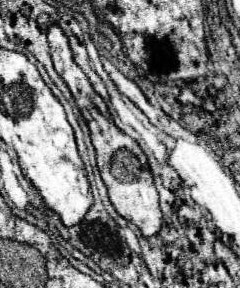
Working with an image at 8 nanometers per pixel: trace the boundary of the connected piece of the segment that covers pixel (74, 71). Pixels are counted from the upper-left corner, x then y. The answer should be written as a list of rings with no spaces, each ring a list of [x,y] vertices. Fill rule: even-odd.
[[[52,25],[48,29],[48,43],[50,43],[50,49],[52,49],[54,69],[58,71],[58,75],[70,87],[70,91],[72,91],[72,95],[74,95],[74,99],[76,99],[76,103],[78,103],[78,107],[80,107],[80,111],[82,111],[82,115],[84,115],[84,119],[90,127],[90,139],[92,139],[94,149],[96,149],[98,169],[100,169],[102,181],[108,187],[108,195],[110,195],[110,201],[112,201],[114,209],[124,219],[136,223],[144,237],[158,235],[158,231],[162,227],[160,225],[162,213],[160,213],[160,205],[158,205],[158,191],[156,191],[156,185],[154,185],[154,179],[152,179],[152,173],[150,173],[150,167],[148,167],[148,159],[146,159],[142,147],[132,137],[128,137],[126,133],[122,133],[114,125],[106,103],[92,89],[92,85],[90,85],[88,77],[84,75],[84,71],[74,63],[68,37],[58,25]]]

